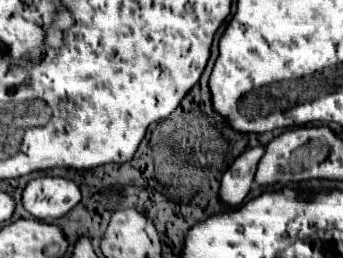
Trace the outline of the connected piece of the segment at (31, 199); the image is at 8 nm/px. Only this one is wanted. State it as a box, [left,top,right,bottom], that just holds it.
[23,177,81,221]

